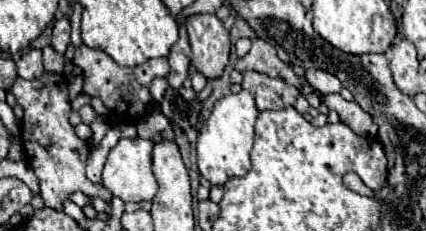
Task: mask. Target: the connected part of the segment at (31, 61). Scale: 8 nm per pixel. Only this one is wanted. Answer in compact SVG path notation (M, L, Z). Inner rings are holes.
M32 48L28 52L24 52L20 56L20 60L16 62L18 68L18 76L24 80L36 80L38 76L44 74L44 66L42 66L42 52Z

